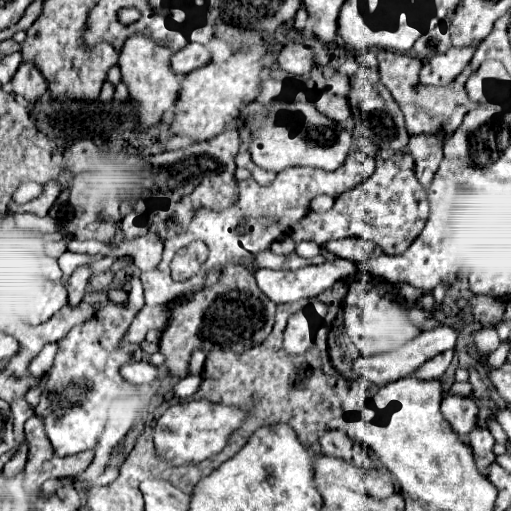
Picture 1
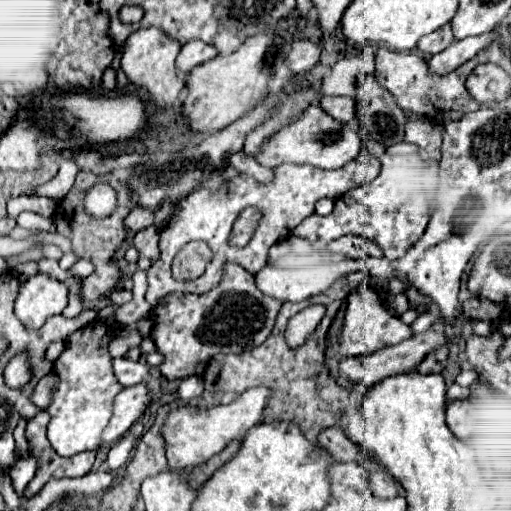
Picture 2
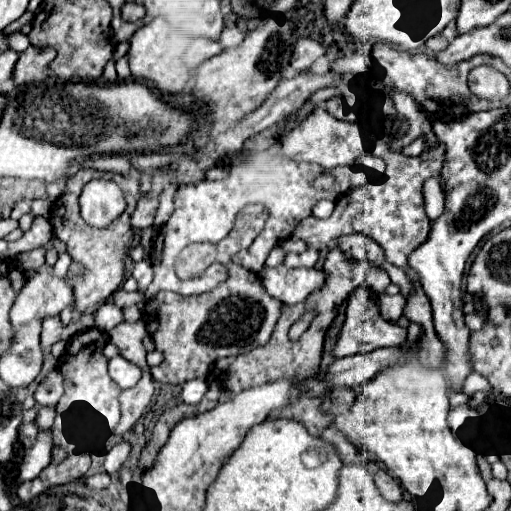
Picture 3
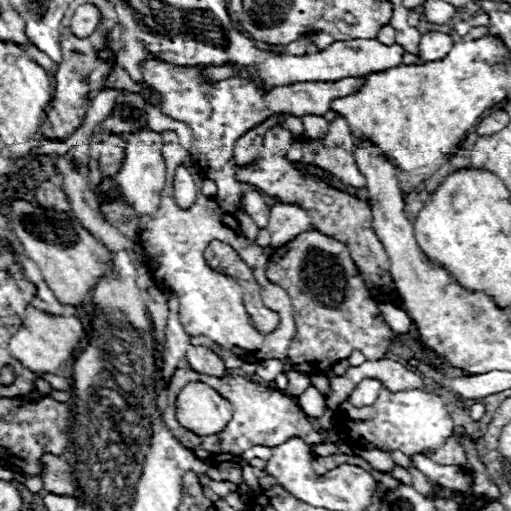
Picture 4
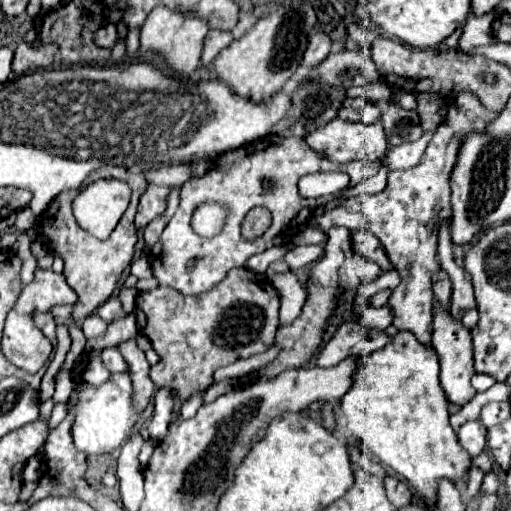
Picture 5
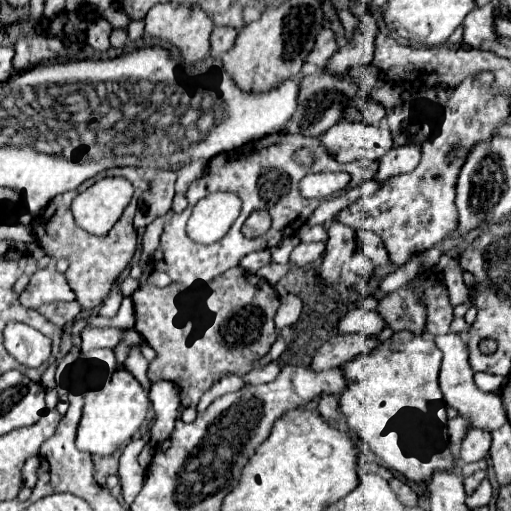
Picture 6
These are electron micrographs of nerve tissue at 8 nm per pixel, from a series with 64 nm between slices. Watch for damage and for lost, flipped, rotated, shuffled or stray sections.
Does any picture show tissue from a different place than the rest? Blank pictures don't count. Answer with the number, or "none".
none

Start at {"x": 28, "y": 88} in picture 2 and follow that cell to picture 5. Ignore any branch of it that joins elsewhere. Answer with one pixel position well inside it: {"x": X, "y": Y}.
{"x": 31, "y": 56}

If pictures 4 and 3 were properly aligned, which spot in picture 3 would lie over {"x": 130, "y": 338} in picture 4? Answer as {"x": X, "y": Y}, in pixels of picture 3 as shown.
{"x": 171, "y": 131}

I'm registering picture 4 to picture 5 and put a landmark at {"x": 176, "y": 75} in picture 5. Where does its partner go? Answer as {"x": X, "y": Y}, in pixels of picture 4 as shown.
{"x": 74, "y": 332}

